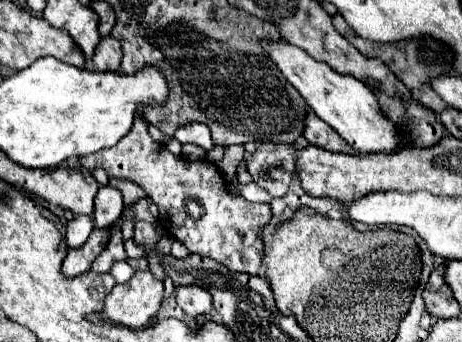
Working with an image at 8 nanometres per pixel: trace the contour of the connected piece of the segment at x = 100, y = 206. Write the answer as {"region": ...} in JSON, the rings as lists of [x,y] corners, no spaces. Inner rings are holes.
{"region":[[[101,186],[95,196],[95,212],[93,220],[97,228],[109,228],[115,224],[123,210],[123,198],[121,192],[111,186]]]}

